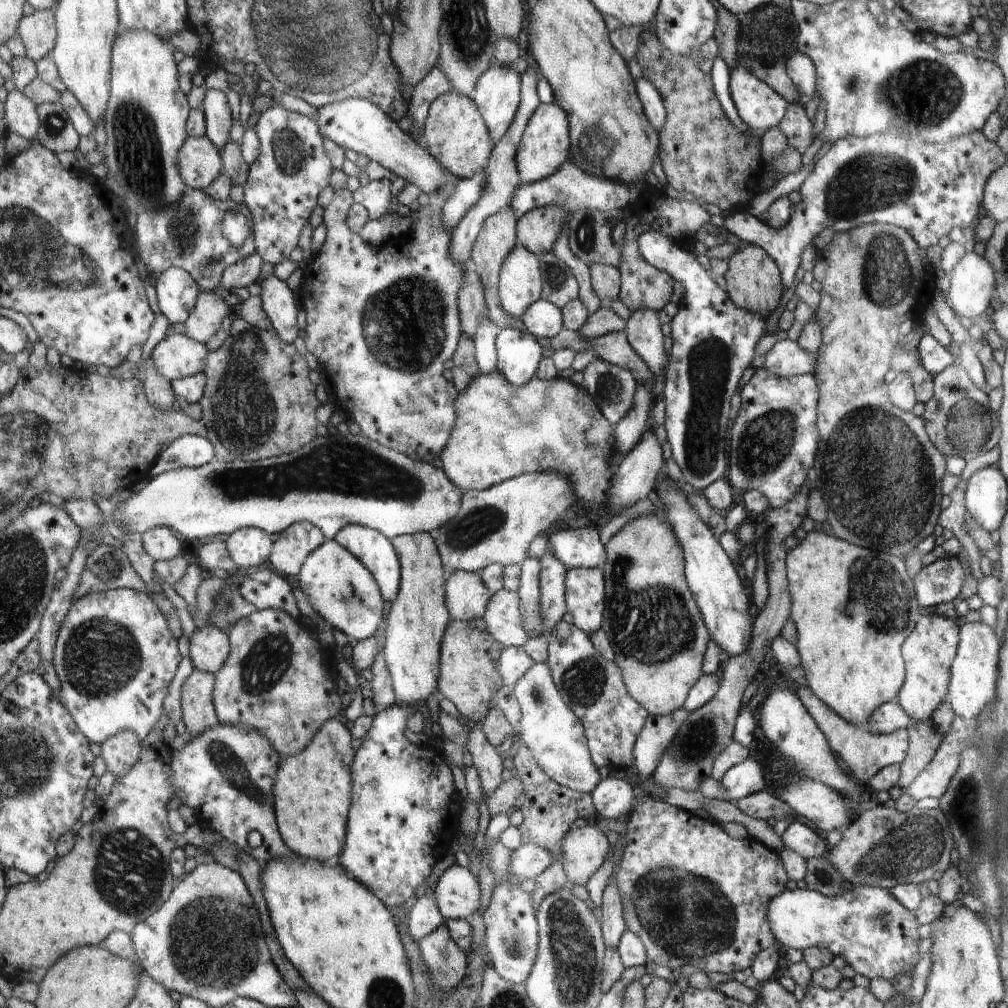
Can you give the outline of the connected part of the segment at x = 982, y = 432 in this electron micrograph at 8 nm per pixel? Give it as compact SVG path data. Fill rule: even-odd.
M952 363L944 368L933 378L933 394L926 402L921 417L927 424L927 437L944 456L961 456L968 461L998 444L1000 430L998 424L992 424L988 396L984 390L980 390L980 386L975 385L964 367Z

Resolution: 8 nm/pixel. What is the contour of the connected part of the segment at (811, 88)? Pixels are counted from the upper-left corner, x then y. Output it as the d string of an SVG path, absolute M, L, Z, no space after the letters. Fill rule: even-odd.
M797 50L790 54L785 69L792 84L798 88L798 103L804 107L814 96L817 86L816 66L806 54Z

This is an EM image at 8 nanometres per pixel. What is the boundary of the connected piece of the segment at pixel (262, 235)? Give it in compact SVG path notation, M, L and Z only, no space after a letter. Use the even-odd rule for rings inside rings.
M281 104L262 111L254 130L260 140L260 156L249 165L245 203L252 215L255 252L264 263L275 266L289 260L290 252L296 248L298 234L316 206L318 192L324 186L330 186L332 162L316 121L288 111Z

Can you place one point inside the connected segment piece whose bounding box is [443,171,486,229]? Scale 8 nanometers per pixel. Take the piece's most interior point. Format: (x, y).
(467, 191)

